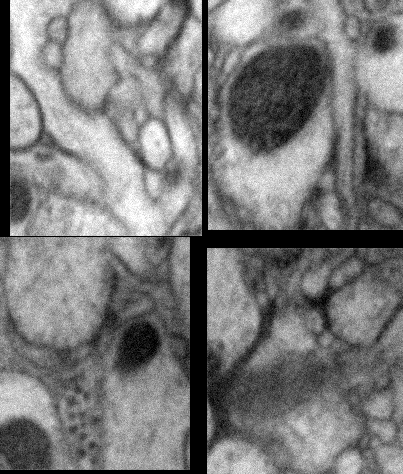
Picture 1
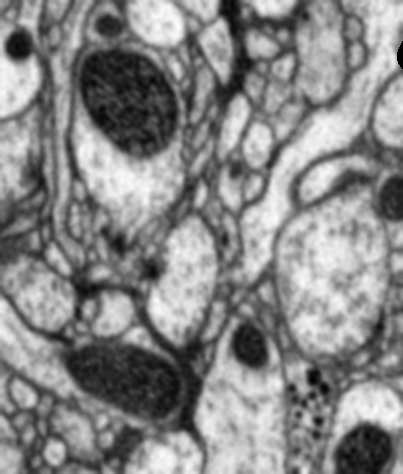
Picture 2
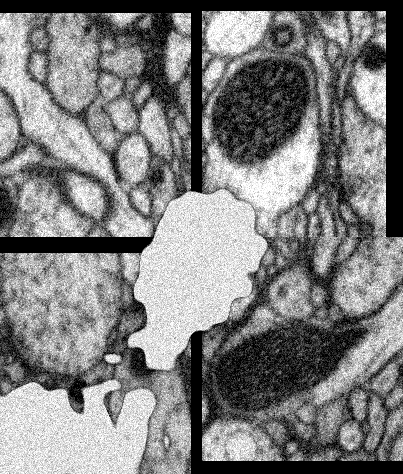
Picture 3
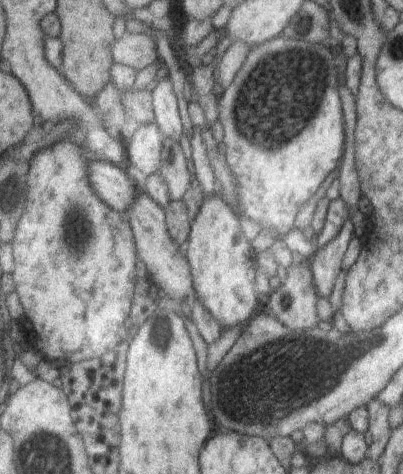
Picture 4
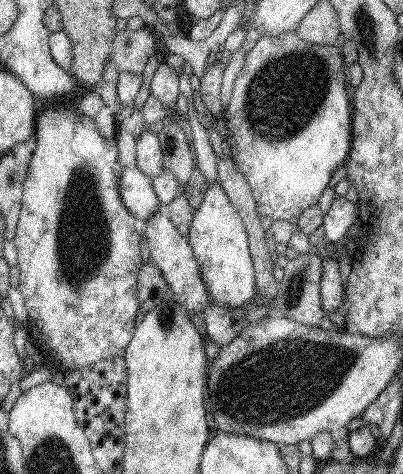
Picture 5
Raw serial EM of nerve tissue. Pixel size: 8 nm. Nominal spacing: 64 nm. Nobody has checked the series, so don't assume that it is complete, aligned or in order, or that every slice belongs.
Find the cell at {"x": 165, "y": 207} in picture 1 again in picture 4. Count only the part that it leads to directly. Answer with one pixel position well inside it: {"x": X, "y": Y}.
{"x": 173, "y": 167}

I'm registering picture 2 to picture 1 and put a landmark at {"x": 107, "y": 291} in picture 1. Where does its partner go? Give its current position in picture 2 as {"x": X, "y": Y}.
{"x": 283, "y": 296}

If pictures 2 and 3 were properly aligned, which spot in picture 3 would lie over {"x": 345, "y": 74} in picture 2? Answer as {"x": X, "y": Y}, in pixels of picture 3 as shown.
{"x": 46, "y": 87}

